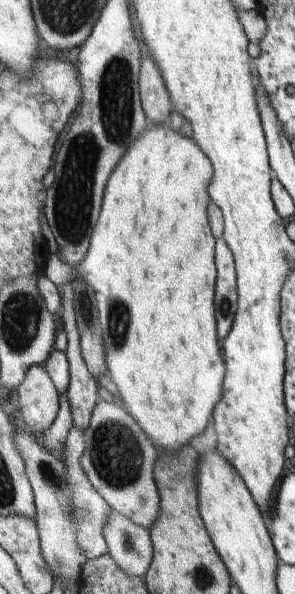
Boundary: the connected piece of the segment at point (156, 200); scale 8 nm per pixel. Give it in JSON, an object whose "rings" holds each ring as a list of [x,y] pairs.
{"rings":[[[149,123],[147,129],[141,133],[141,137],[133,139],[133,143],[127,147],[127,151],[123,153],[123,157],[119,159],[111,177],[105,183],[99,219],[97,219],[95,229],[91,233],[89,249],[87,249],[83,261],[77,267],[69,267],[67,263],[59,261],[55,255],[47,255],[45,267],[41,273],[57,287],[61,287],[63,283],[73,283],[75,279],[83,279],[83,283],[87,283],[93,289],[95,307],[99,311],[99,327],[103,333],[105,365],[107,365],[107,373],[109,373],[111,381],[115,383],[115,387],[119,391],[119,397],[121,397],[119,405],[135,419],[135,423],[143,429],[143,433],[147,433],[147,437],[153,441],[153,445],[157,449],[163,449],[169,453],[175,453],[177,449],[187,445],[193,437],[199,437],[207,427],[211,427],[209,419],[213,415],[215,403],[219,401],[219,397],[223,393],[221,385],[223,385],[225,367],[223,367],[223,353],[221,353],[221,345],[219,345],[219,337],[217,337],[217,323],[213,319],[213,301],[215,301],[213,297],[215,297],[215,279],[217,279],[215,237],[209,233],[209,219],[207,219],[207,205],[211,201],[207,189],[209,189],[211,181],[213,181],[213,167],[193,139],[175,133],[169,127],[169,123],[163,123],[163,125]]]}

